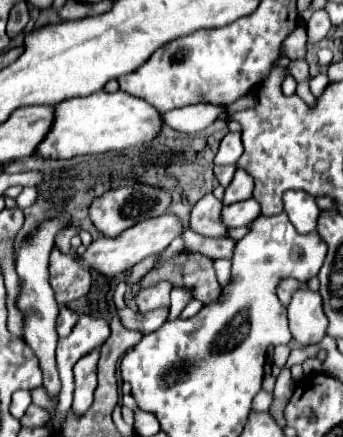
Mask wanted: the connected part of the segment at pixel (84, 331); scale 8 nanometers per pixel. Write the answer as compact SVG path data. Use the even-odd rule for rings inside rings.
M81 315L77 325L71 329L69 337L59 339L57 343L57 367L61 375L63 389L59 393L59 407L57 417L65 417L65 413L71 409L73 401L73 365L91 349L97 349L105 343L109 337L109 323L101 317Z

